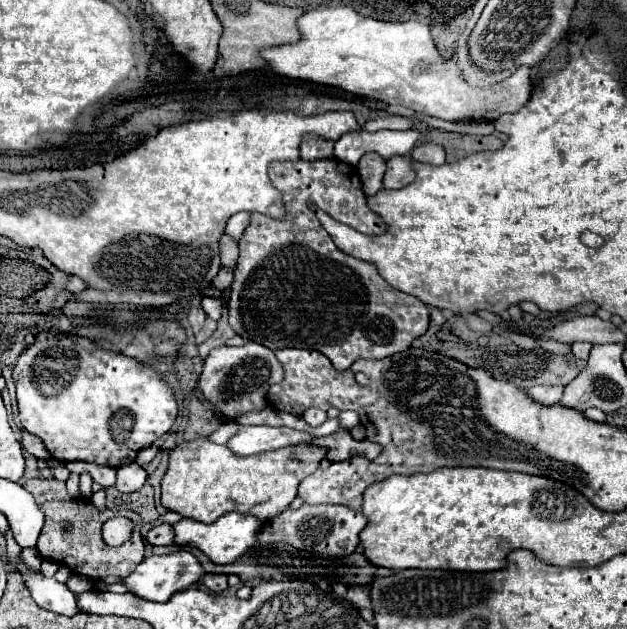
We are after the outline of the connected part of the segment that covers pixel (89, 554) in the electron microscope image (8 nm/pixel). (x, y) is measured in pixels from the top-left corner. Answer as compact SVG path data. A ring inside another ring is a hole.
M87 499L47 501L47 503L41 505L41 509L43 509L43 515L45 515L45 525L43 525L43 533L39 535L39 541L37 541L37 551L41 553L43 559L51 559L51 561L57 561L61 565L67 565L73 573L85 575L85 577L89 577L93 581L105 579L109 575L115 575L115 577L123 579L139 565L139 561L143 561L145 543L143 543L141 531L139 531L139 527L143 523L141 523L141 519L139 519L139 515L135 511L125 511L125 509L121 509L121 511L111 511L111 509L99 511ZM113 517L127 517L135 525L129 541L125 541L119 547L109 547L101 537L101 525L107 519L113 519ZM63 521L71 523L69 531L65 531L61 527Z

